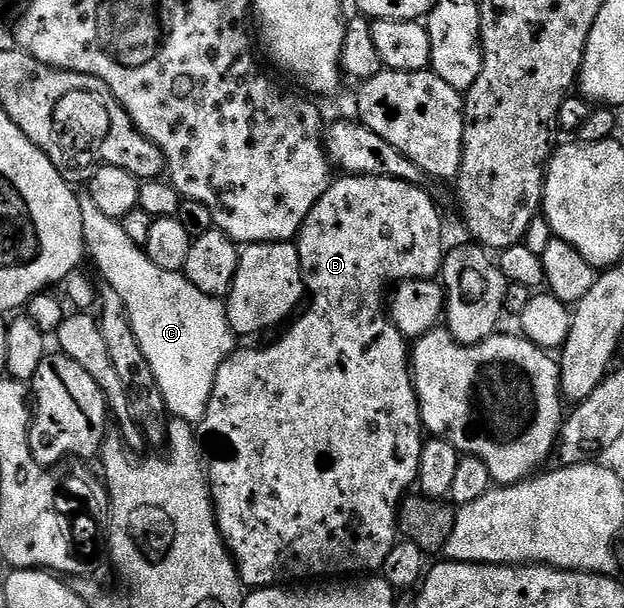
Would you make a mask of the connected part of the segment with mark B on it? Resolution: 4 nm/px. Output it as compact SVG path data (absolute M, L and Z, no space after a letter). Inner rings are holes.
M347 174L342 178L344 180L336 179L327 193L313 206L313 210L309 210L303 229L297 237L303 282L309 293L307 313L303 317L300 315L276 344L271 344L268 348L240 347L231 353L229 359L217 370L207 413L197 425L197 443L205 461L211 500L215 503L215 521L223 535L224 544L235 559L239 581L247 590L279 586L284 582L291 582L287 580L303 580L306 576L339 578L344 574L378 573L385 558L389 558L389 550L393 550L397 543L399 505L408 495L407 487L410 484L412 487L419 479L419 463L425 439L423 419L419 413L419 396L415 392L409 363L409 344L397 330L397 326L393 326L390 315L385 311L385 293L389 286L400 280L430 280L442 273L445 255L443 220L439 217L438 206L419 184L398 180L395 176Z

